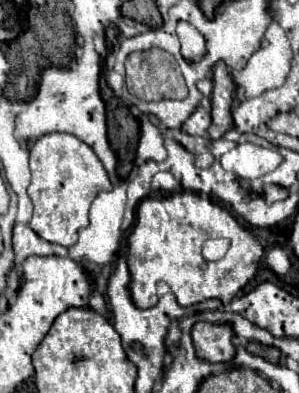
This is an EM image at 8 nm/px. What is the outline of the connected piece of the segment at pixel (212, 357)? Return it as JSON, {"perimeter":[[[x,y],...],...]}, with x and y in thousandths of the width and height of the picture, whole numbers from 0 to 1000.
{"perimeter":[[[662,817],[642,832],[642,868],[656,903],[696,924],[763,924],[783,908],[783,878],[769,873],[776,837],[763,827],[709,827]]]}

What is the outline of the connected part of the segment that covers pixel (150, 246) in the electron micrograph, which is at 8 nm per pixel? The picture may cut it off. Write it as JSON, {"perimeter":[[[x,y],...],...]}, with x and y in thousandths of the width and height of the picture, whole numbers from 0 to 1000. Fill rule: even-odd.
{"perimeter":[[[642,486],[575,491],[535,506],[488,501],[462,522],[455,578],[428,603],[435,751],[455,781],[515,781],[528,771],[522,725],[548,715],[589,751],[602,781],[635,781],[689,761],[736,761],[749,776],[763,776],[783,751],[856,700],[876,649],[876,623],[729,517],[676,506]],[[696,603],[769,608],[769,634],[749,659],[716,669],[676,659],[669,634]]]}

